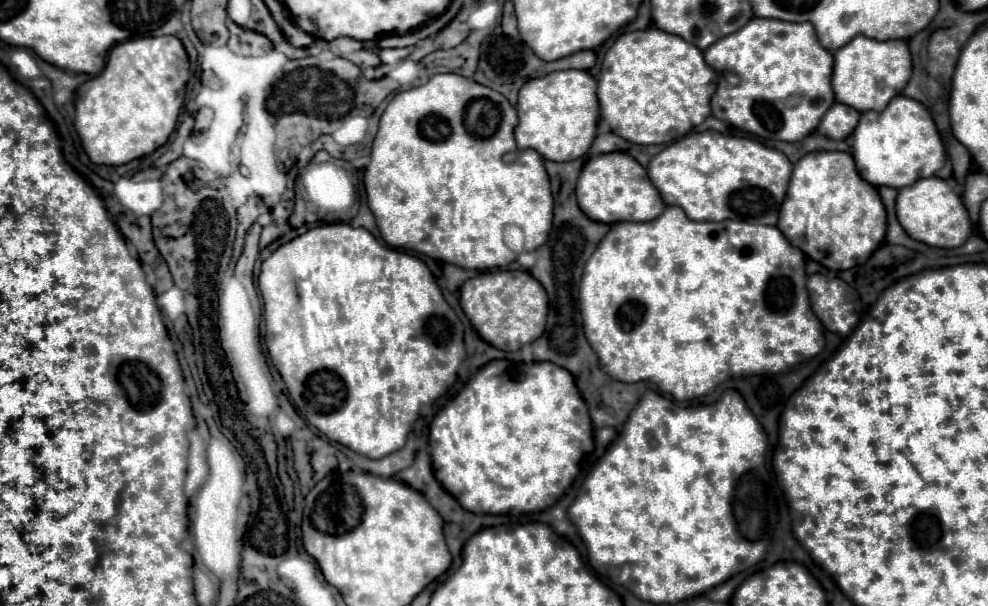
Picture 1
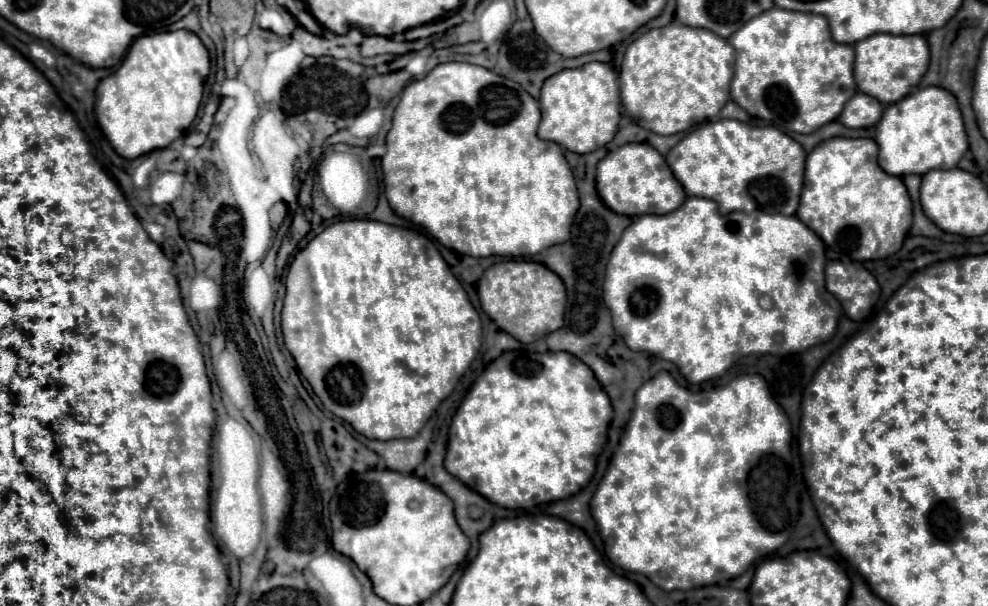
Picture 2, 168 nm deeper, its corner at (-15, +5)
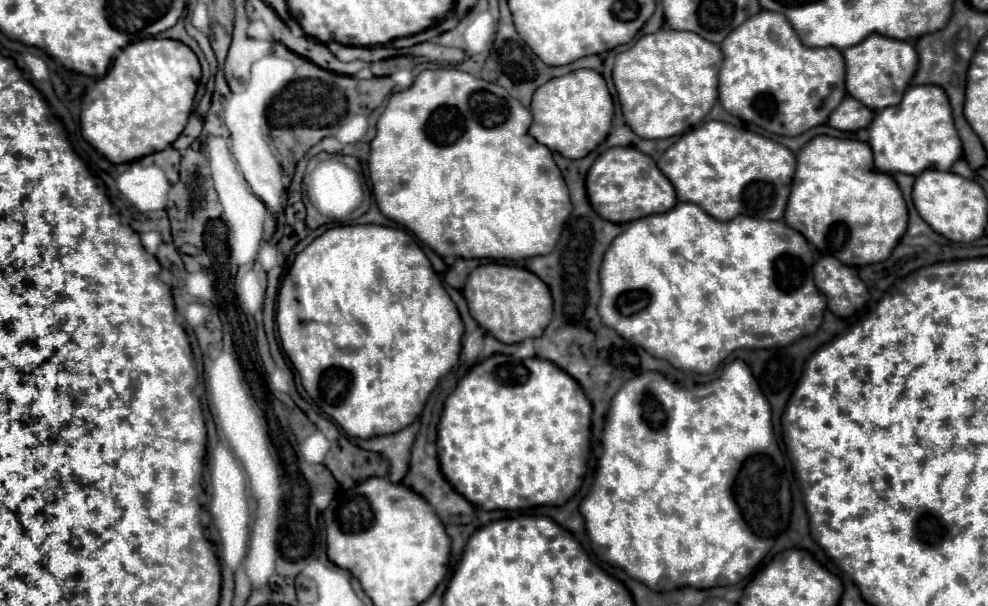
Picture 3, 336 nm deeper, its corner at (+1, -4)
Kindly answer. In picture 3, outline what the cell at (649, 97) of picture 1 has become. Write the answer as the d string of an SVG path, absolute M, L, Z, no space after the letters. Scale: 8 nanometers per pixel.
M664 26L658 33L640 37L630 49L616 55L614 61L614 87L622 107L626 125L642 139L668 139L698 125L718 99L718 71L722 65L722 53L716 43L704 41L696 33L672 31Z

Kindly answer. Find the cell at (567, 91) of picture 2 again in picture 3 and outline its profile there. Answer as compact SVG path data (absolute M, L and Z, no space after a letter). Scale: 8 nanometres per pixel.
M578 69L564 77L556 77L536 89L530 111L534 123L528 133L538 143L546 145L566 159L580 159L606 139L614 117L614 103L600 73L592 69Z

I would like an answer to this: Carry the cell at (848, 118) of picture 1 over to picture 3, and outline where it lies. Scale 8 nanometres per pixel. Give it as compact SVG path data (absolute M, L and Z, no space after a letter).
M846 97L838 109L830 115L828 125L840 131L858 131L870 125L872 121L872 109L868 109L866 105L860 105L860 101L856 101L854 97Z

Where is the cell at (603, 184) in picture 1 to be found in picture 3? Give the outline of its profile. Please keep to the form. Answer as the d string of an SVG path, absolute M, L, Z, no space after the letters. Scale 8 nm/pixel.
M612 147L602 153L588 171L586 193L592 209L612 223L628 223L652 213L666 213L676 205L672 183L660 173L654 159L634 147Z

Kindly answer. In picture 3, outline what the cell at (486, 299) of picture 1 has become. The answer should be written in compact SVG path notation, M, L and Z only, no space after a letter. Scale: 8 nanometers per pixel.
M500 263L478 265L468 275L462 293L468 303L470 315L478 321L478 325L506 345L540 337L548 327L548 323L552 321L550 289L534 273L522 267L500 265Z

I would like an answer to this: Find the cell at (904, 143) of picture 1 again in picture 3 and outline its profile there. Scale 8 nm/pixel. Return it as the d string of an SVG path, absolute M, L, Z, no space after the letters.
M936 85L908 87L900 105L876 113L868 127L868 145L874 153L874 171L918 175L924 169L948 171L962 155L962 145L952 121L952 109L944 89Z

